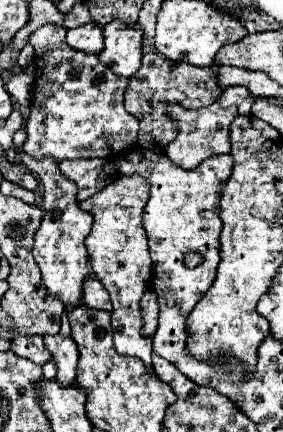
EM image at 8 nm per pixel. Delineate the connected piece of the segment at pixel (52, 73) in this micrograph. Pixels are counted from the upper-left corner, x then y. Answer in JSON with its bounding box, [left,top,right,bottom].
[23,24,139,162]

